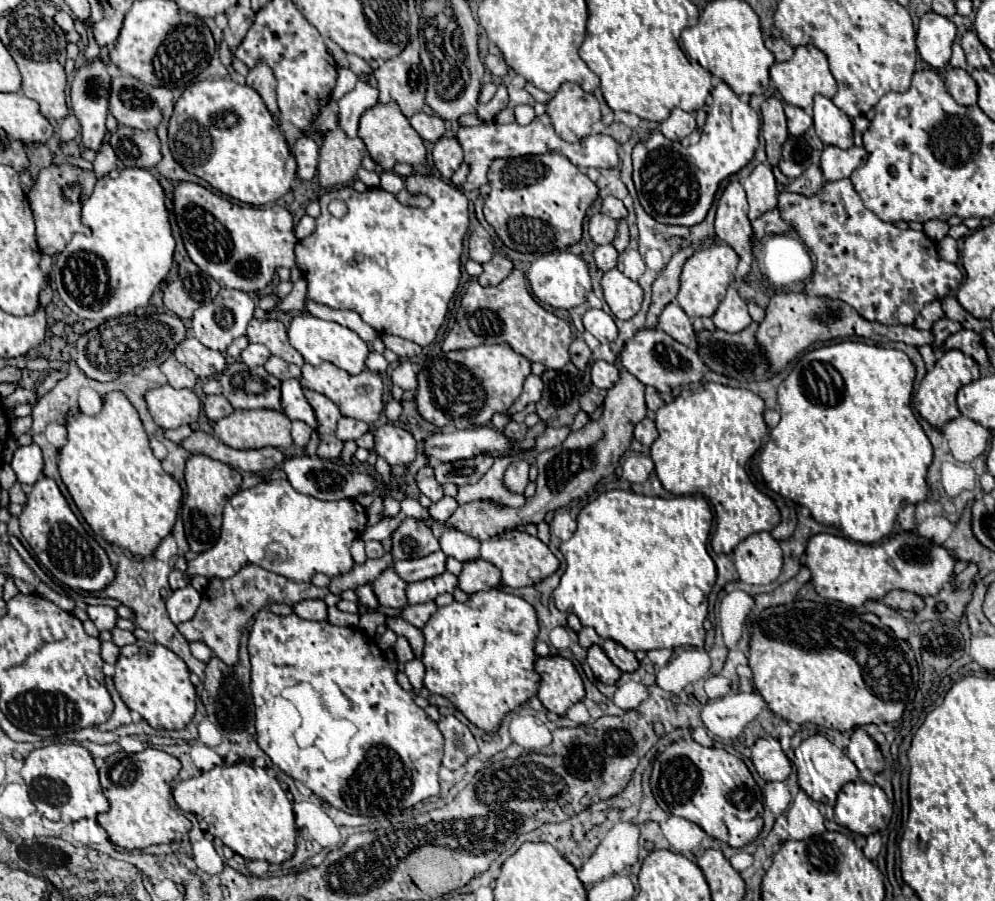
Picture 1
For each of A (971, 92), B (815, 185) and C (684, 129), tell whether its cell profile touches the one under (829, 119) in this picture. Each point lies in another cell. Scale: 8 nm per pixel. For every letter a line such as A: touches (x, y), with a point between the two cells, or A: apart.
A: apart
B: apart
C: apart

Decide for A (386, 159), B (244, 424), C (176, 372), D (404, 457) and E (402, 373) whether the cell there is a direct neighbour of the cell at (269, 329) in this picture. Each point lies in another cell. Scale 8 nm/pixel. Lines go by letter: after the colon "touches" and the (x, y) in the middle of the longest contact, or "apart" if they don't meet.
A: apart
B: apart
C: apart
D: apart
E: apart

